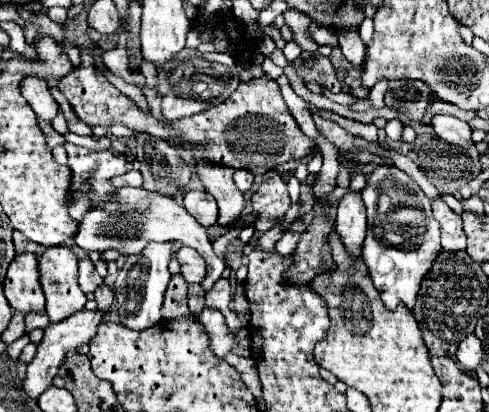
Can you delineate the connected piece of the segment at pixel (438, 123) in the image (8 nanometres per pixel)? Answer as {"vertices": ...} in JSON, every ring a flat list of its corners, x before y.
{"vertices":[[435,115,431,121,433,131,447,143,457,145,461,149,467,149,473,145,471,141,471,127,465,121,459,121,451,115]]}

